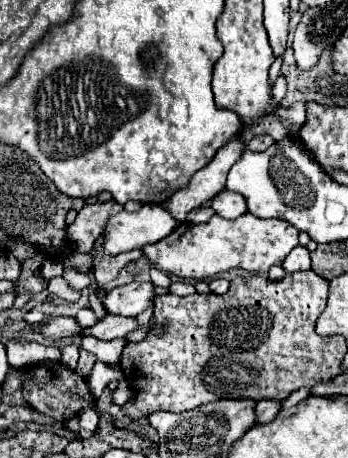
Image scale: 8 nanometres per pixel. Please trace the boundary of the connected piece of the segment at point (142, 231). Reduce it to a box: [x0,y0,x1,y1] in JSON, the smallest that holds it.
[104,204,178,255]

